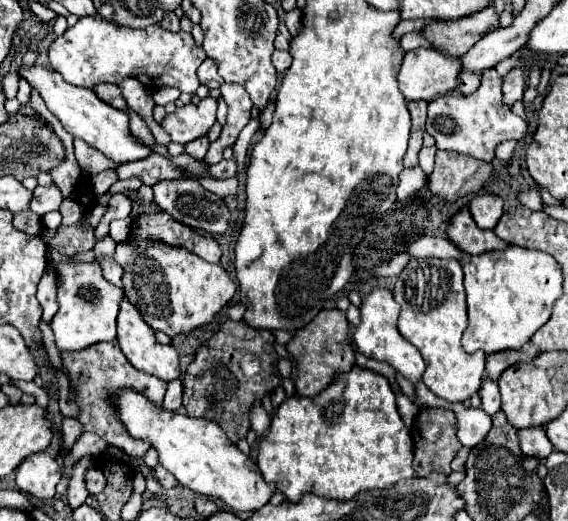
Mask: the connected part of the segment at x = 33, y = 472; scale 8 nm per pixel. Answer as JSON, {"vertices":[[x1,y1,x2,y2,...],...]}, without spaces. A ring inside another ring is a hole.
{"vertices":[[45,452,27,456,17,468,17,488,35,498,53,498,55,486,61,480,61,468,55,458]]}

